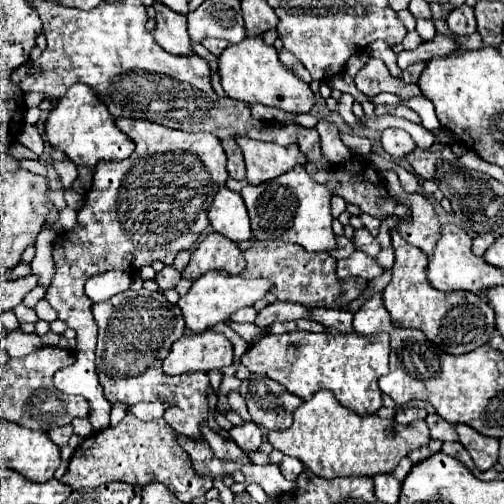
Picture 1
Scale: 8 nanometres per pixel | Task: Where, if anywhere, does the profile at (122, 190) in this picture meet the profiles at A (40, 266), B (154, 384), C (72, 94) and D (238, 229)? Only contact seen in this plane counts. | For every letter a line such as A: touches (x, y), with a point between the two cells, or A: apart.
A: touches (53, 260)
B: touches (94, 357)
C: touches (127, 136)
D: touches (210, 205)

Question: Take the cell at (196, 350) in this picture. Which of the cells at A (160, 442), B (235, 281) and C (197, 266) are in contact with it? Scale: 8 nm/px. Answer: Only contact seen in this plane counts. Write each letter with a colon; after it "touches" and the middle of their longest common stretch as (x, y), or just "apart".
A: apart
B: touches (199, 333)
C: apart

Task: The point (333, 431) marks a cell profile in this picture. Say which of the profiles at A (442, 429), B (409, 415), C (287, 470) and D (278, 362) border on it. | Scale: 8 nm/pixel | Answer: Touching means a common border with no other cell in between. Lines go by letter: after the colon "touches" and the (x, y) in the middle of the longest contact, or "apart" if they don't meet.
A: touches (428, 429)
B: touches (407, 423)
C: touches (296, 459)
D: touches (339, 402)

